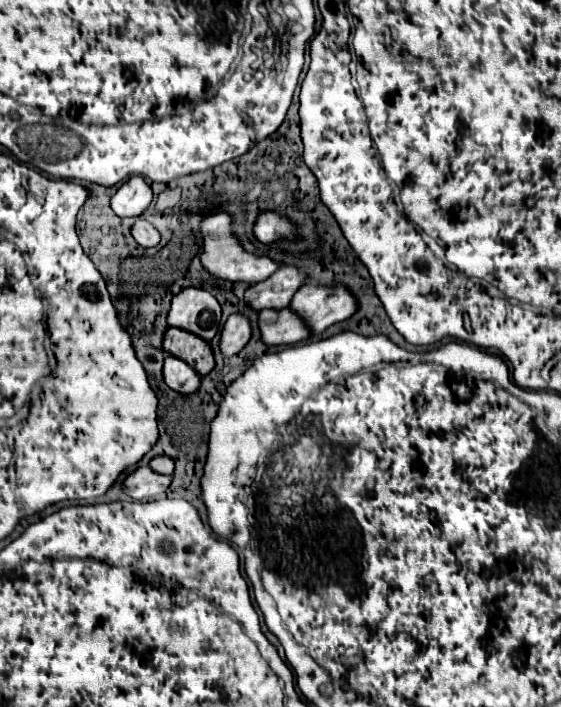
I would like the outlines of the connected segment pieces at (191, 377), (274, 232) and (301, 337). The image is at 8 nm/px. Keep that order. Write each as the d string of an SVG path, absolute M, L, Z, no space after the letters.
M168 354L164 358L164 382L180 394L194 394L200 388L200 374L186 362L180 362L180 358Z
M274 212L260 214L258 224L254 228L254 234L264 244L272 244L278 238L294 238L294 230L288 224L288 220L278 216L278 214L274 214Z
M266 308L260 310L260 332L268 346L296 344L310 338L310 328L304 326L304 318L290 308Z

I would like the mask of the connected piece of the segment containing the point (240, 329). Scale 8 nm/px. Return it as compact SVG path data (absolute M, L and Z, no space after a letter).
M232 314L222 330L222 340L220 340L222 354L224 356L238 354L250 340L250 336L252 336L250 320L244 314Z

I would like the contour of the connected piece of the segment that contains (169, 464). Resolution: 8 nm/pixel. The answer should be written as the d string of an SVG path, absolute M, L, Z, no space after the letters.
M162 454L162 456L156 456L152 462L150 462L150 468L160 472L160 474L172 474L174 472L174 458Z

